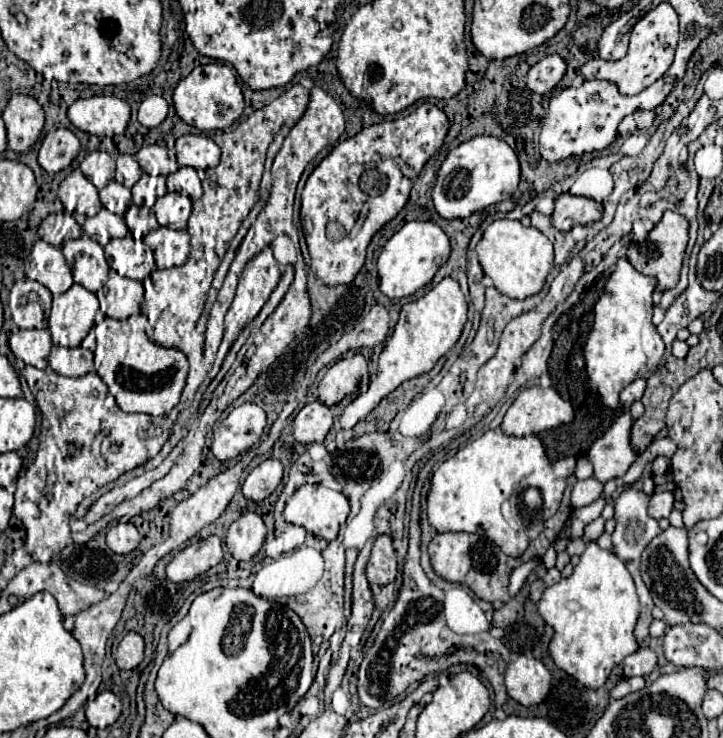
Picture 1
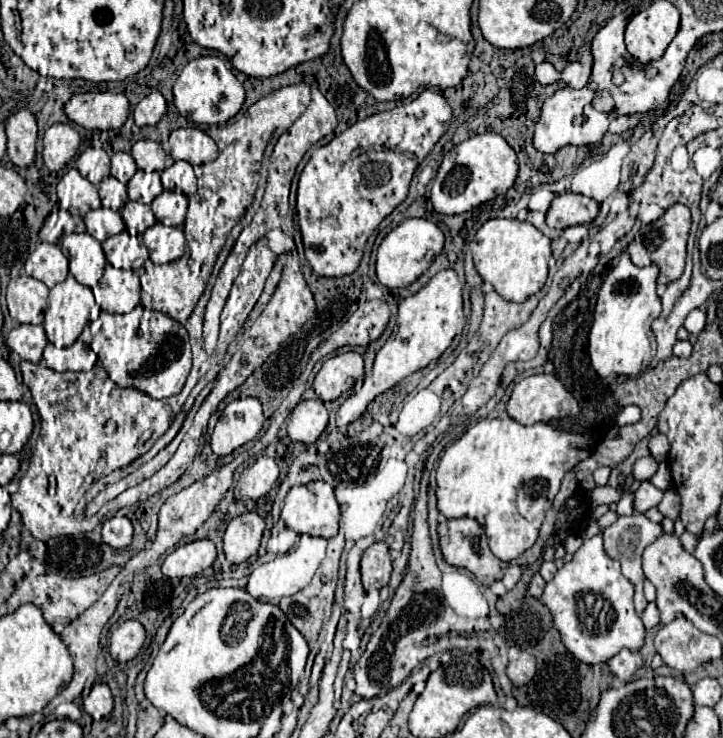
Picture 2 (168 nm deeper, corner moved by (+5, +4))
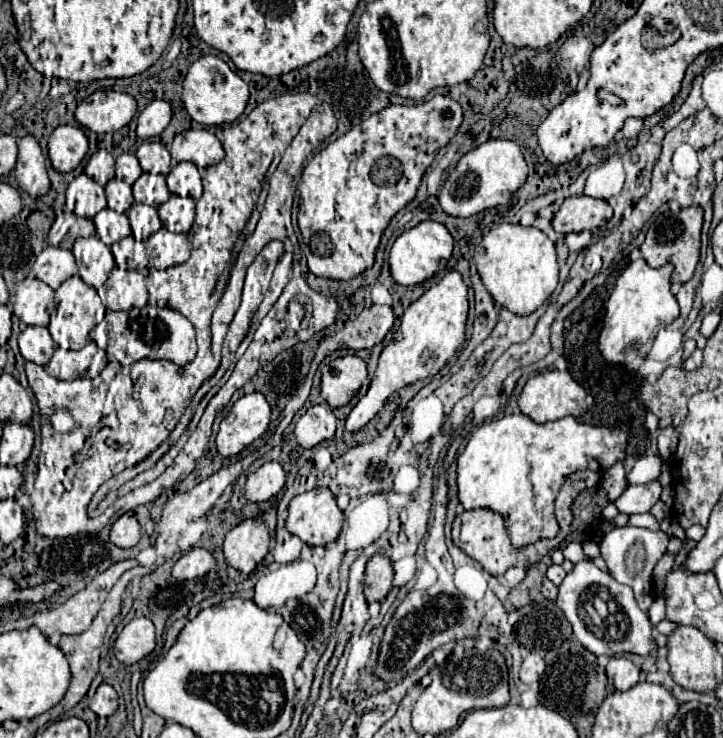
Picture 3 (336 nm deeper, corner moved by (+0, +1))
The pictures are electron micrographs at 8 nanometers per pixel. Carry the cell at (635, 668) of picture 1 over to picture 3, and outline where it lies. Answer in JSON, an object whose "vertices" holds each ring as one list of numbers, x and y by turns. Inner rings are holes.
{"vertices":[[611,658,607,664,607,678,613,680,617,692,625,692,641,680,641,670,627,658]]}

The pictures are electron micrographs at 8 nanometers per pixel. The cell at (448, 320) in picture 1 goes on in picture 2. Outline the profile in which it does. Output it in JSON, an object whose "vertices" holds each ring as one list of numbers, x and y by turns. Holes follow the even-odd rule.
{"vertices":[[442,269,430,279,430,283,424,289,420,289,416,295,406,297,400,303,398,317,396,317,396,331,388,337,388,341,376,353,374,369,370,376,365,377,362,389,340,405,336,413,336,425,346,427,348,423,356,421,364,413,368,403,376,399,376,395,392,389,404,377,436,361,452,343,452,339,458,333,462,333,464,323,466,319,462,313,462,285,452,269]]}

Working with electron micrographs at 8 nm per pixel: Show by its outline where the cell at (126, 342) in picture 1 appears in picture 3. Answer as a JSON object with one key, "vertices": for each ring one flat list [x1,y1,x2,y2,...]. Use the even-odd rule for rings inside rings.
{"vertices":[[143,306,129,312,107,312,107,316,93,330,94,342,123,366,139,358,171,358,183,366,197,354,193,324,177,310]]}

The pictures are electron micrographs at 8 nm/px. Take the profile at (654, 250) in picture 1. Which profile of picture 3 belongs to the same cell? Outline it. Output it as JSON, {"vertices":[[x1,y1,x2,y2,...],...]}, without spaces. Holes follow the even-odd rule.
{"vertices":[[691,206,683,208,681,212,665,212,655,218,645,234,645,242,641,244,641,252,651,268,659,268,663,264,673,264,673,282,687,282,695,266,699,262,699,248,701,248,701,226,703,226,703,208]]}

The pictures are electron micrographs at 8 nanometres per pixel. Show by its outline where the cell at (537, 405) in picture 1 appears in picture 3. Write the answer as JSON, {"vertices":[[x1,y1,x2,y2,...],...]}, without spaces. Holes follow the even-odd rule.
{"vertices":[[549,370,529,378,519,398,521,412,535,422,549,422,565,416,581,416,591,406,593,406,593,396,579,382,575,382,567,370]]}

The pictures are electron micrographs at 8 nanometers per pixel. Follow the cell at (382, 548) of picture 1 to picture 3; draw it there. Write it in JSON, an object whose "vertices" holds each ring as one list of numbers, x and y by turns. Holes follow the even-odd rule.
{"vertices":[[373,556,365,570,367,602,381,602,393,588,393,562,387,556]]}

